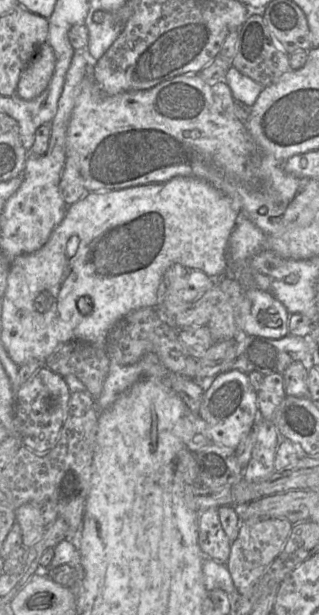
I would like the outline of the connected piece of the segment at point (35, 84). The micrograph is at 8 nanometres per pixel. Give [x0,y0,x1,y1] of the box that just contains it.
[16,42,56,100]

